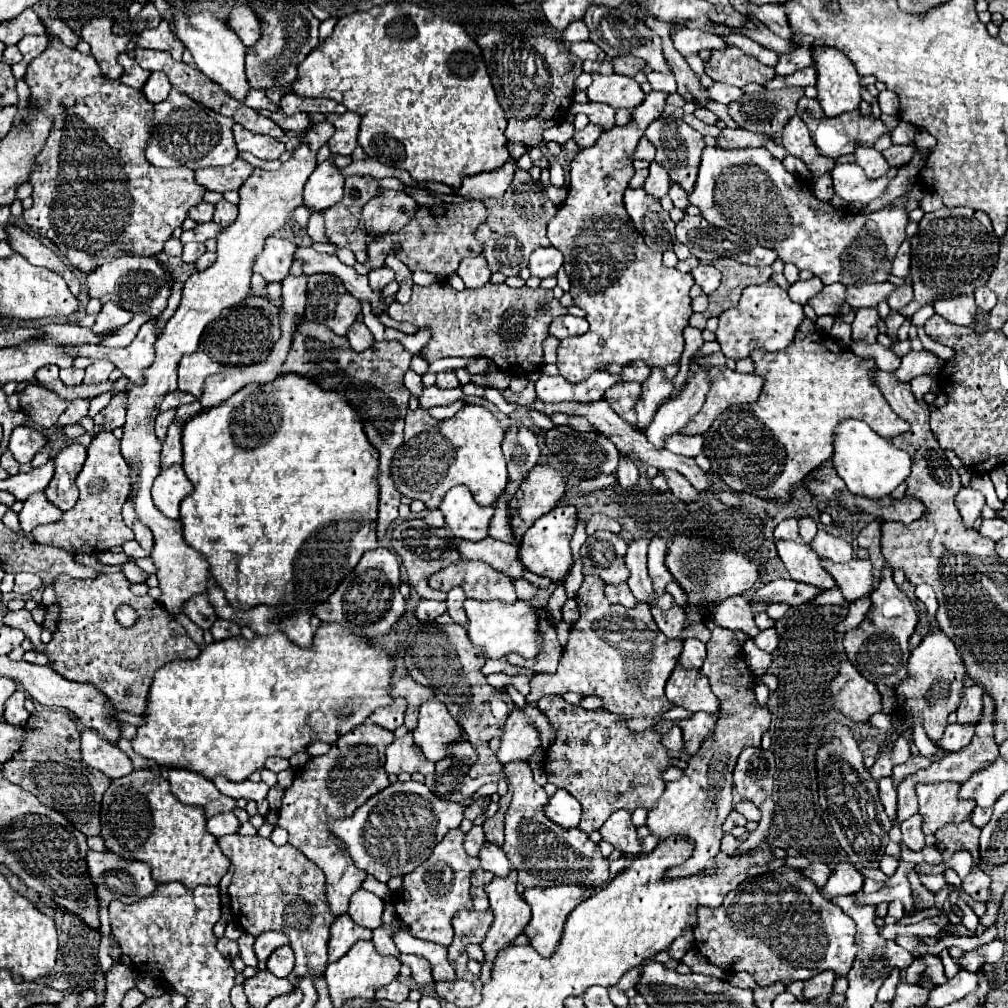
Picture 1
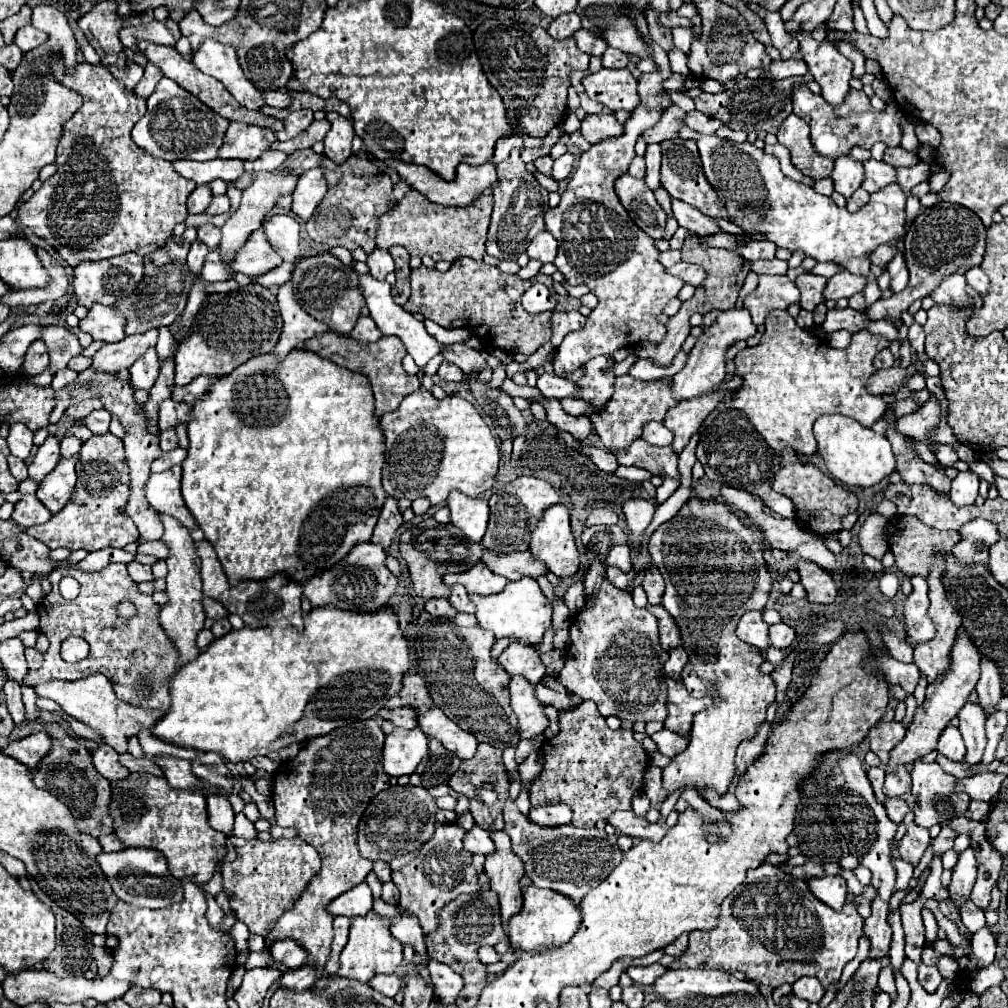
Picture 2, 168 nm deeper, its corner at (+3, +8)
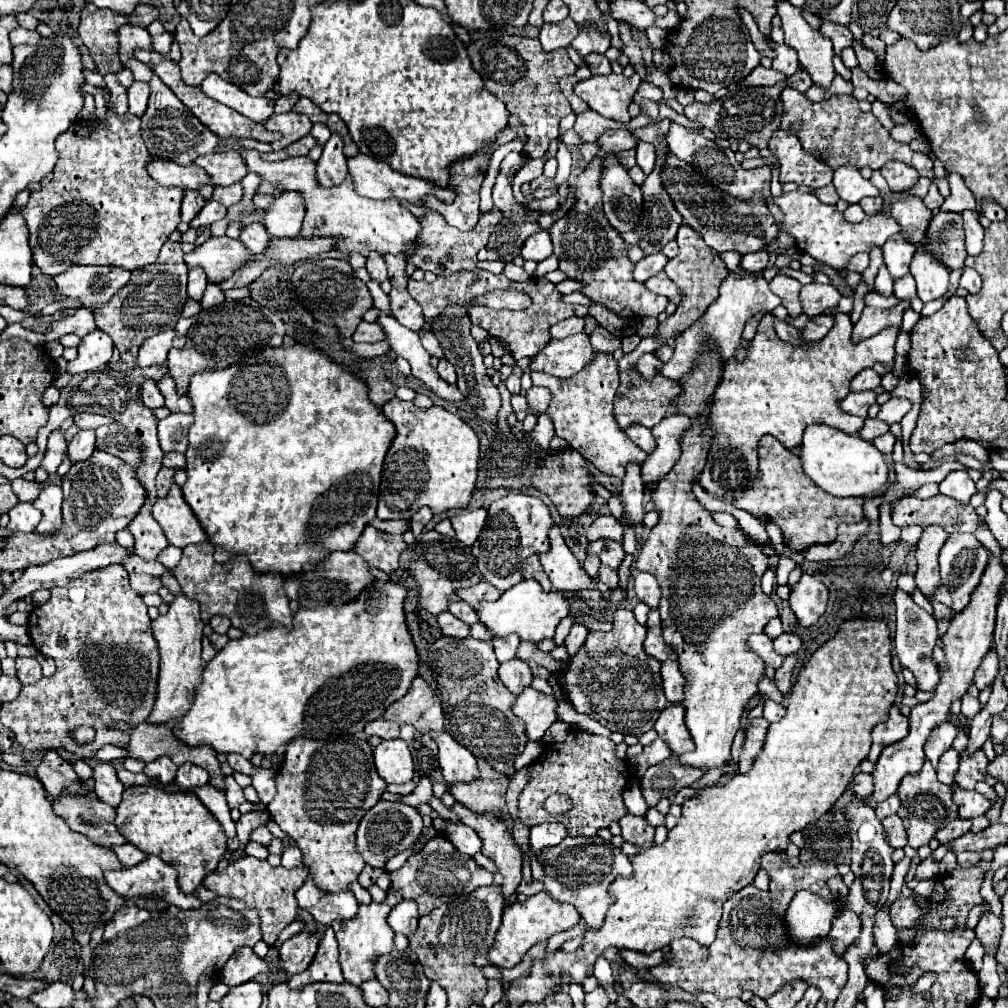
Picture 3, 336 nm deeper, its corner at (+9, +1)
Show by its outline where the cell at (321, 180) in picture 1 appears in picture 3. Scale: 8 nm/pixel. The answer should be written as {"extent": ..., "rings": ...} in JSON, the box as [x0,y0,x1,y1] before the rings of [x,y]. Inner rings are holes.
{"extent":[264,191,304,237],"rings":[[[286,191],[266,209],[264,225],[274,237],[296,237],[304,221],[304,197],[296,191]]]}

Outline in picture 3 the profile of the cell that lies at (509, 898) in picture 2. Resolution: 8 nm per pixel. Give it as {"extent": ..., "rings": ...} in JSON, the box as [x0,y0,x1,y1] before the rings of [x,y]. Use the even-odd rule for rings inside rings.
{"extent":[452,805,522,901],"rings":[[[454,805],[452,811],[460,817],[460,821],[468,827],[472,827],[478,837],[482,839],[482,853],[494,861],[498,867],[498,873],[504,877],[502,883],[502,895],[508,901],[512,893],[516,893],[520,879],[522,879],[522,853],[514,845],[510,833],[506,831],[506,825],[500,817],[490,817],[490,813],[474,813],[466,809],[464,805]]]}

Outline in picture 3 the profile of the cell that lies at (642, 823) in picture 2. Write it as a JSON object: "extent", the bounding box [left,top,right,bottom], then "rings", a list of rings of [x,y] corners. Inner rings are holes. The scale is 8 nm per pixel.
{"extent":[620,813,654,847],"rings":[[[626,813],[620,819],[620,827],[622,827],[622,839],[628,843],[634,843],[638,847],[650,845],[654,839],[654,827],[644,817]]]}

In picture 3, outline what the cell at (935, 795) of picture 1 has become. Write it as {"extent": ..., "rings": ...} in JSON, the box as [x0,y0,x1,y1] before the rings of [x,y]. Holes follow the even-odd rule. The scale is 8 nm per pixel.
{"extent":[898,761,958,849],"rings":[[[924,761],[924,767],[914,777],[904,777],[902,785],[898,787],[898,797],[902,797],[902,805],[898,809],[898,815],[904,821],[906,833],[908,833],[908,845],[918,849],[922,845],[928,845],[928,841],[934,837],[938,827],[948,825],[958,817],[958,805],[952,801],[952,787],[944,785],[936,777],[936,769],[930,765],[930,761]]]}

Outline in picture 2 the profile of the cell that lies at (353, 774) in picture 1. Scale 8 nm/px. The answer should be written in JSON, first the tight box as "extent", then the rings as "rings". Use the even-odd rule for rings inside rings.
{"extent":[266,718,390,988],"rings":[[[374,718],[354,722],[348,728],[344,726],[306,742],[298,756],[284,762],[274,774],[272,800],[276,808],[276,822],[284,828],[296,828],[298,836],[320,852],[322,868],[312,878],[304,894],[300,894],[296,906],[274,924],[266,940],[276,936],[300,942],[300,946],[308,950],[308,960],[316,962],[320,968],[320,976],[316,980],[320,988],[324,988],[328,980],[322,976],[322,968],[330,954],[334,918],[326,912],[326,906],[342,892],[364,882],[374,864],[358,854],[356,826],[370,800],[390,782],[390,776],[382,770],[382,746],[384,732]]]}

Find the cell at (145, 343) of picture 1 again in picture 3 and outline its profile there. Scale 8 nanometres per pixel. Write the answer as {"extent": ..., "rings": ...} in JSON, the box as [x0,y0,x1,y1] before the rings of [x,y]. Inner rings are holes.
{"extent":[140,379,164,409],"rings":[[[150,379],[142,381],[142,387],[140,387],[140,399],[142,399],[144,405],[150,407],[150,409],[154,409],[154,407],[162,407],[162,405],[164,405],[164,397],[162,397],[162,393],[156,389],[156,383],[150,381]]]}

